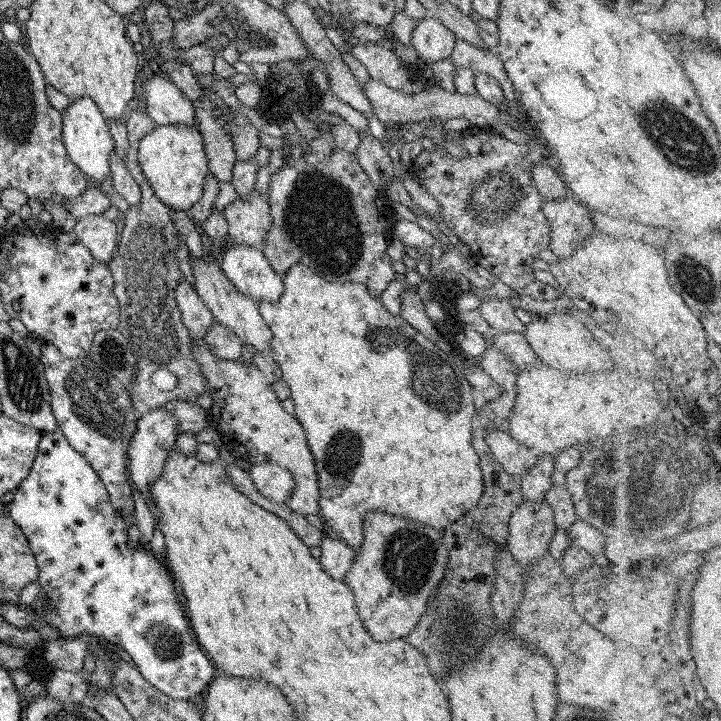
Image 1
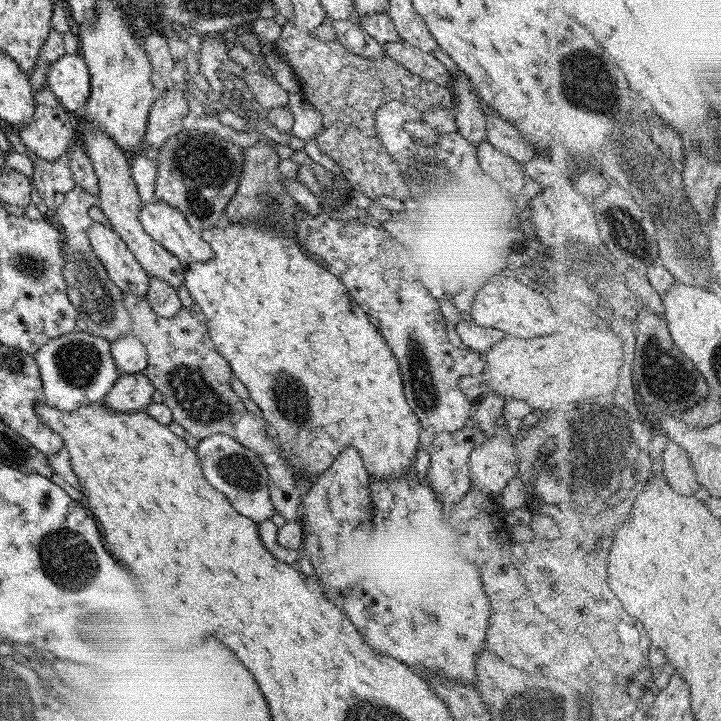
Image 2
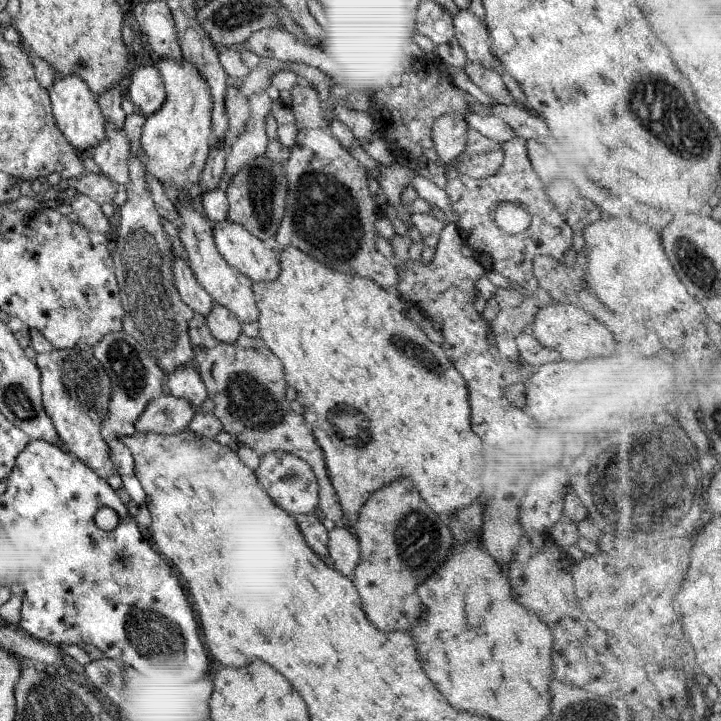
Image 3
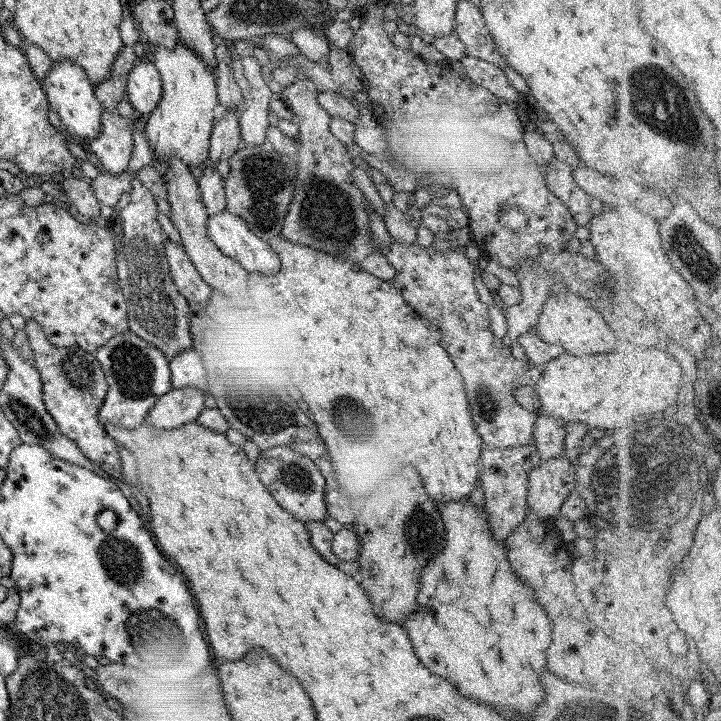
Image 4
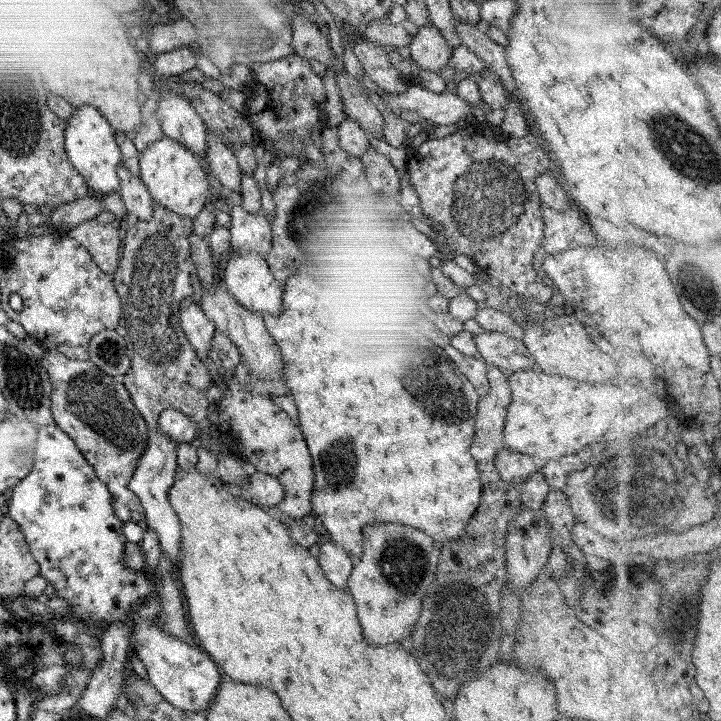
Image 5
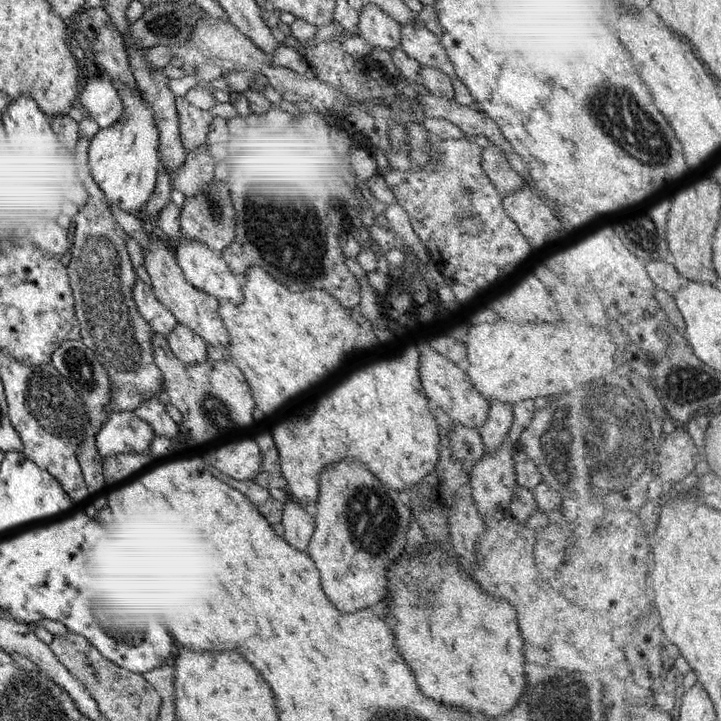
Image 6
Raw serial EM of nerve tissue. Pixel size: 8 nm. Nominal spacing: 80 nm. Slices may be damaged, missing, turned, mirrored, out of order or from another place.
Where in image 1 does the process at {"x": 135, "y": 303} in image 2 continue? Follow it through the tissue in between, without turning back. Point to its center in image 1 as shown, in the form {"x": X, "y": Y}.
{"x": 245, "y": 412}

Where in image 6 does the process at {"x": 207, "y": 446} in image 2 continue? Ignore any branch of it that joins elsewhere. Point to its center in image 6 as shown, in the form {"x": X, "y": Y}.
{"x": 231, "y": 453}

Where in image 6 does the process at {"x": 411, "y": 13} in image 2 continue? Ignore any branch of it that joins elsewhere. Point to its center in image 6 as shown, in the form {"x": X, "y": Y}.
{"x": 416, "y": 41}

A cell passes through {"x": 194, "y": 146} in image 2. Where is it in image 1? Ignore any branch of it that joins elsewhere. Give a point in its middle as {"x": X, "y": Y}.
{"x": 248, "y": 220}

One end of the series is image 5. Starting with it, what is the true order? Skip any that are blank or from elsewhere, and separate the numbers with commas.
5, 1, 6, 3, 4, 2

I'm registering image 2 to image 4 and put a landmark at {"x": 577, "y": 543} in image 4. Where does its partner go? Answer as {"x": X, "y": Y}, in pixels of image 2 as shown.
{"x": 519, "y": 531}

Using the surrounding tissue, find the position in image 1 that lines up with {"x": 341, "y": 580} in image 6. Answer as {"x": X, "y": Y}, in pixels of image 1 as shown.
{"x": 379, "y": 606}

